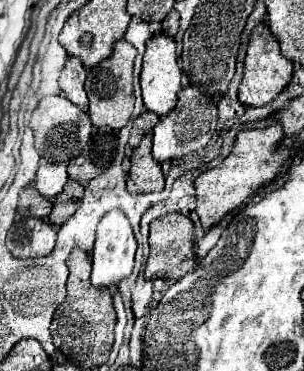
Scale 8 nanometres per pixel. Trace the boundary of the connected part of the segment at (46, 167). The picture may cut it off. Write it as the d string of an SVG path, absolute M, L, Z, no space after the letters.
M41 162L41 166L37 168L37 176L35 176L35 188L47 198L55 198L63 190L67 180L69 176L67 176L65 162L59 162L59 164Z

